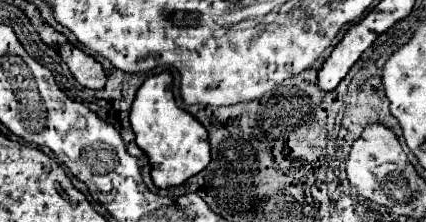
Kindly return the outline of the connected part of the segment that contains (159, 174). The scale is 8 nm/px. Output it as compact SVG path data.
M167 71L151 75L139 87L135 101L131 105L131 127L137 145L145 151L151 163L151 177L155 187L167 189L185 183L189 177L197 175L211 161L207 129L187 111L179 109L171 91L171 75Z

